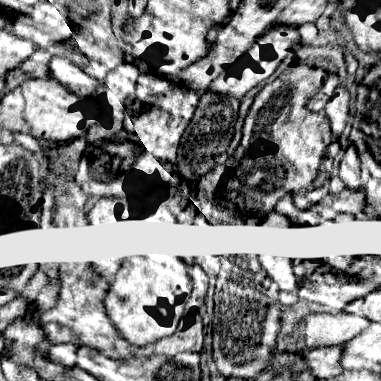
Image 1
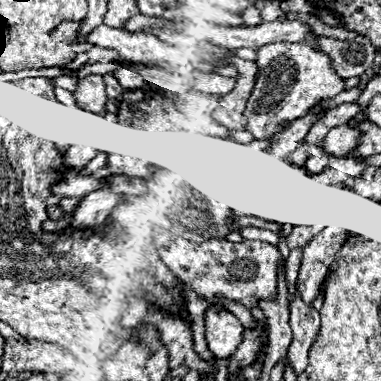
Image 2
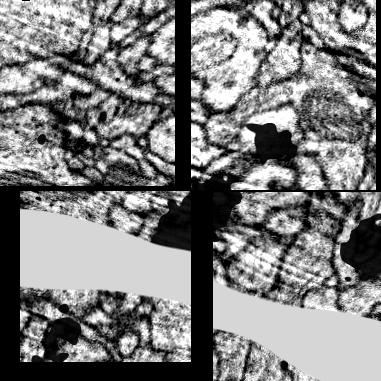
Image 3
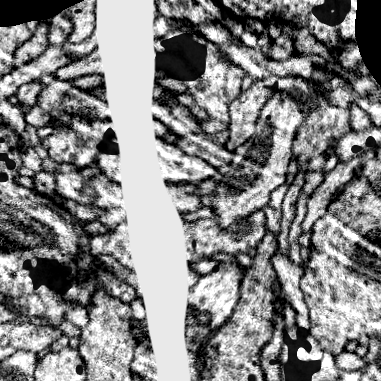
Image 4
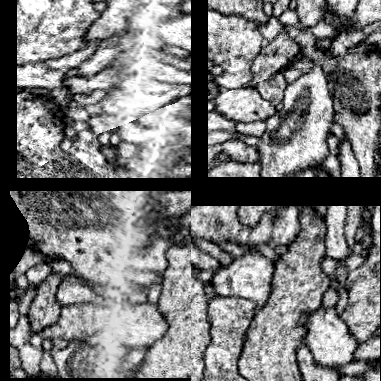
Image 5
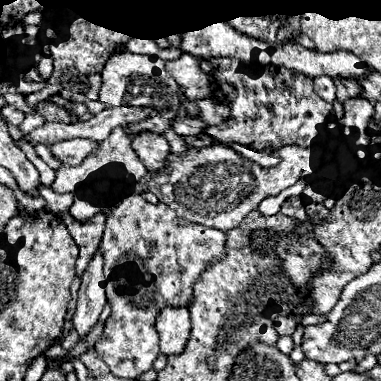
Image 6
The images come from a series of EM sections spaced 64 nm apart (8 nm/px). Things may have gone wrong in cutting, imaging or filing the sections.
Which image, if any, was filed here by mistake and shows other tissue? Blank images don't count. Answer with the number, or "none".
1

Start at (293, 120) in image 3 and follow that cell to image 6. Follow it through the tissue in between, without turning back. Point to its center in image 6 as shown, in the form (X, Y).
(126, 73)

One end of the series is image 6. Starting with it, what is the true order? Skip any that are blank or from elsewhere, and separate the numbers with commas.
6, 2, 4, 5, 3

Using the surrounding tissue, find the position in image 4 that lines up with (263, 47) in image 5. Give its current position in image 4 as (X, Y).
(246, 86)

